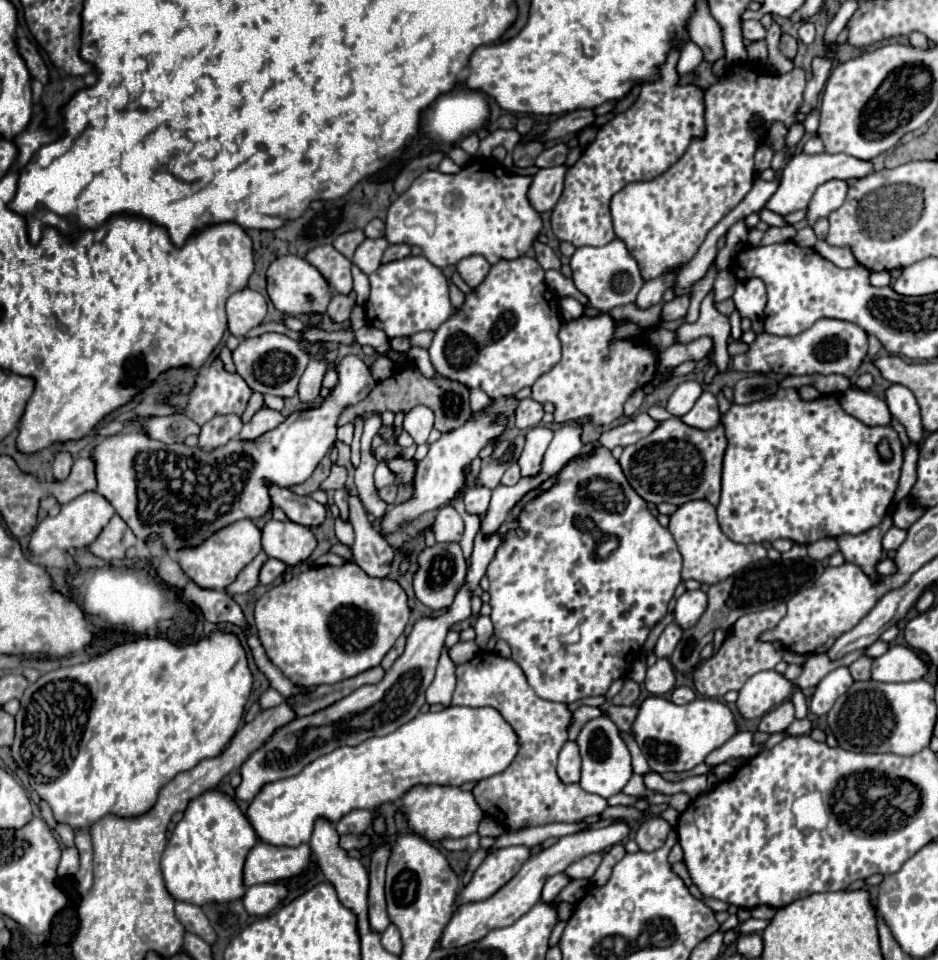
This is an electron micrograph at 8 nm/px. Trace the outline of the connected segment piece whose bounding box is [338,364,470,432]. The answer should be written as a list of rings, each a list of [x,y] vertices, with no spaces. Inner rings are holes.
[[[404,364],[404,366],[398,366],[390,378],[378,382],[374,386],[374,390],[360,404],[352,404],[352,406],[344,408],[344,412],[340,414],[338,426],[354,422],[358,416],[370,414],[370,412],[376,412],[376,414],[382,414],[386,410],[390,410],[394,414],[396,412],[410,412],[418,404],[424,404],[434,412],[434,416],[436,416],[434,424],[436,424],[436,430],[440,430],[440,432],[450,432],[454,428],[460,428],[470,418],[470,404],[468,404],[468,388],[466,386],[452,382],[448,378],[440,378],[440,376],[438,378],[424,378],[414,368],[414,364]]]

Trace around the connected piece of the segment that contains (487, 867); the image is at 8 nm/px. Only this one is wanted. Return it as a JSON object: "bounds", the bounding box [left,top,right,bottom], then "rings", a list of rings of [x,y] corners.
{"bounds":[456,846,530,908],"rings":[[[510,846],[500,848],[484,858],[484,862],[474,870],[470,882],[462,888],[456,898],[456,908],[470,902],[482,902],[496,894],[508,880],[516,876],[522,864],[530,858],[530,850],[526,846]]]}

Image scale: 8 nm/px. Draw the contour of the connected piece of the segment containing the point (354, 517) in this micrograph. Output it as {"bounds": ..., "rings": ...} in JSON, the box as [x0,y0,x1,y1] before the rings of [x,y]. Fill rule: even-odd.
{"bounds":[348,492,394,578],"rings":[[[348,492],[348,504],[350,504],[350,522],[356,532],[356,540],[352,546],[356,564],[370,576],[386,578],[394,558],[392,546],[372,528],[358,496],[352,496]]]}

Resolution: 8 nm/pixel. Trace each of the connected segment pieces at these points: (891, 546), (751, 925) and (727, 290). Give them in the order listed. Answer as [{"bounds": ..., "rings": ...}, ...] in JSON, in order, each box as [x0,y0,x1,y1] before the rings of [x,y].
[{"bounds":[882,526,906,550],"rings":[[[892,526],[892,528],[886,532],[882,544],[884,544],[884,550],[896,550],[904,540],[906,540],[906,530]]]},{"bounds":[734,918,770,934],"rings":[[[750,918],[745,922],[740,923],[735,929],[734,932],[741,933],[741,934],[749,934],[749,933],[759,933],[768,926],[770,920],[761,920]]]},{"bounds":[714,270,736,302],"rings":[[[728,270],[718,272],[716,282],[714,282],[714,292],[716,292],[714,300],[716,300],[716,302],[728,300],[728,298],[732,296],[732,292],[734,292],[734,286],[736,286],[736,278],[734,278],[732,272],[728,272]]]}]

